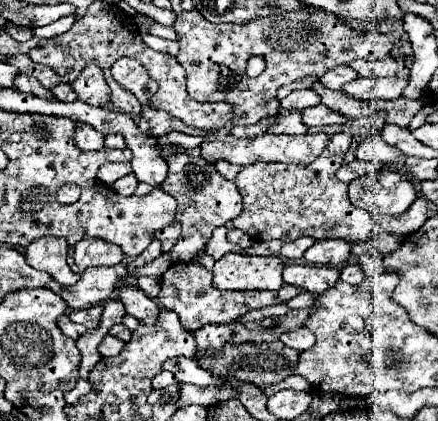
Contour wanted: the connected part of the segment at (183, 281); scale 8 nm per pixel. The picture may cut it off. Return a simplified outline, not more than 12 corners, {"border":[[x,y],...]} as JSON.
{"border":[[177,262],[157,298],[191,332],[231,324],[301,290],[225,292],[203,264]]}

